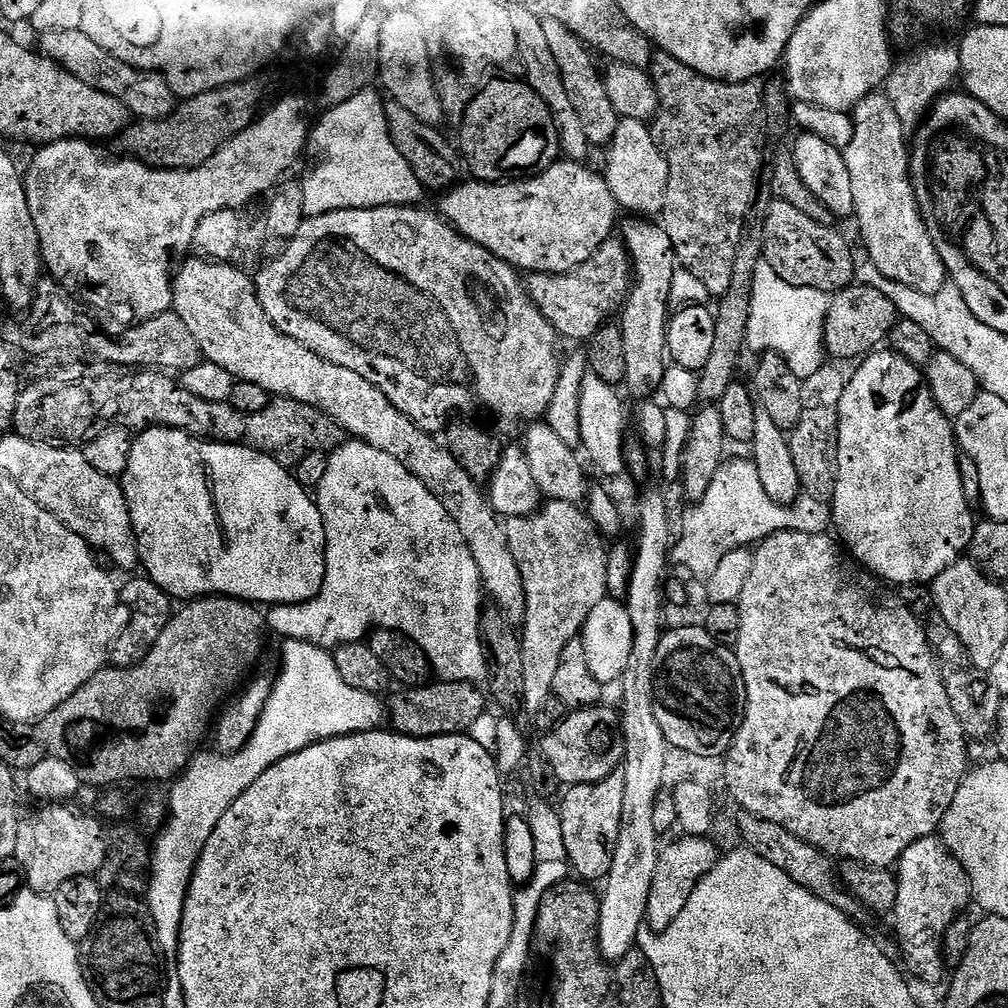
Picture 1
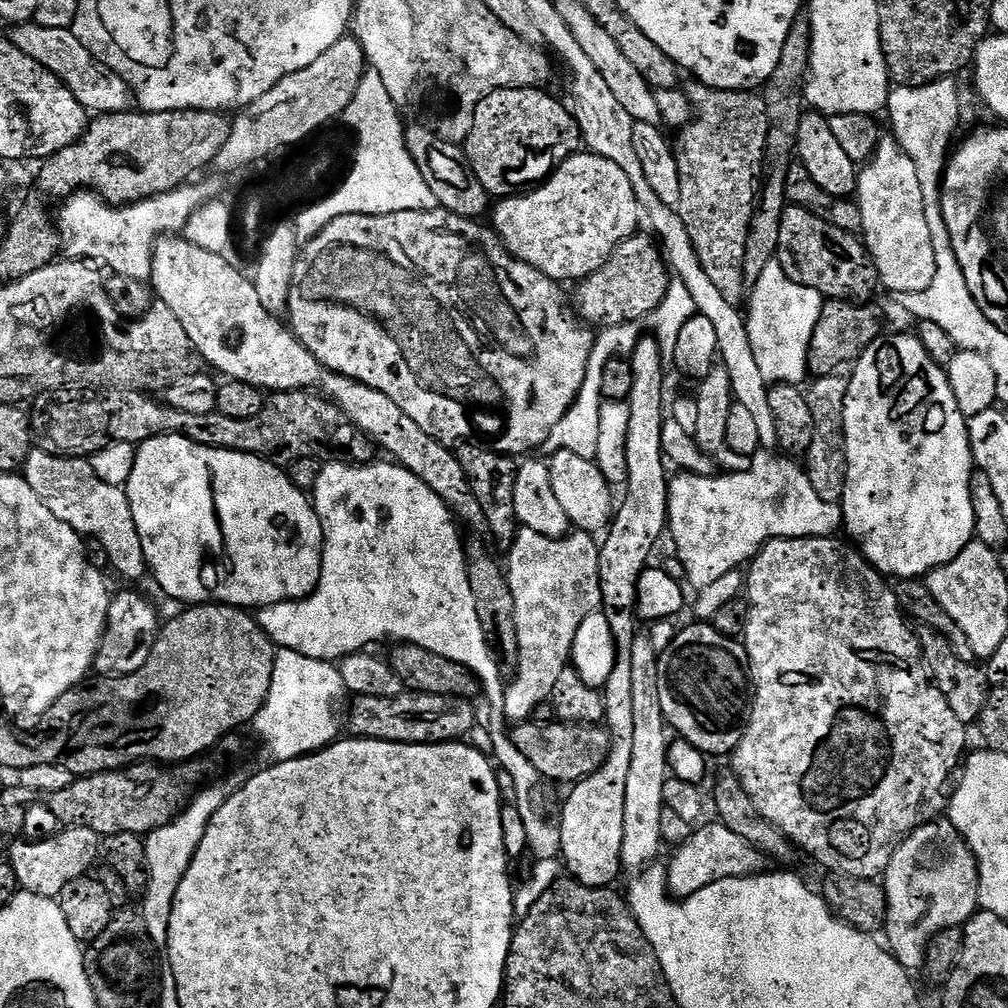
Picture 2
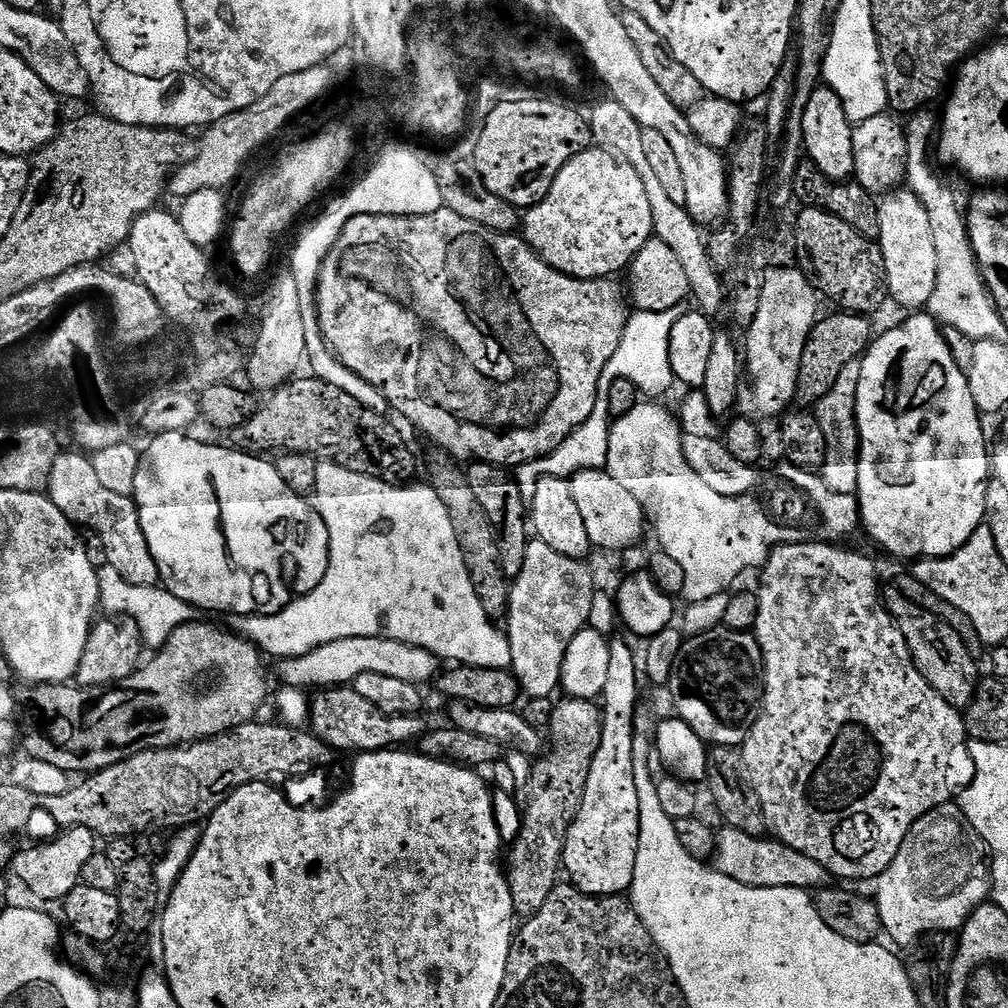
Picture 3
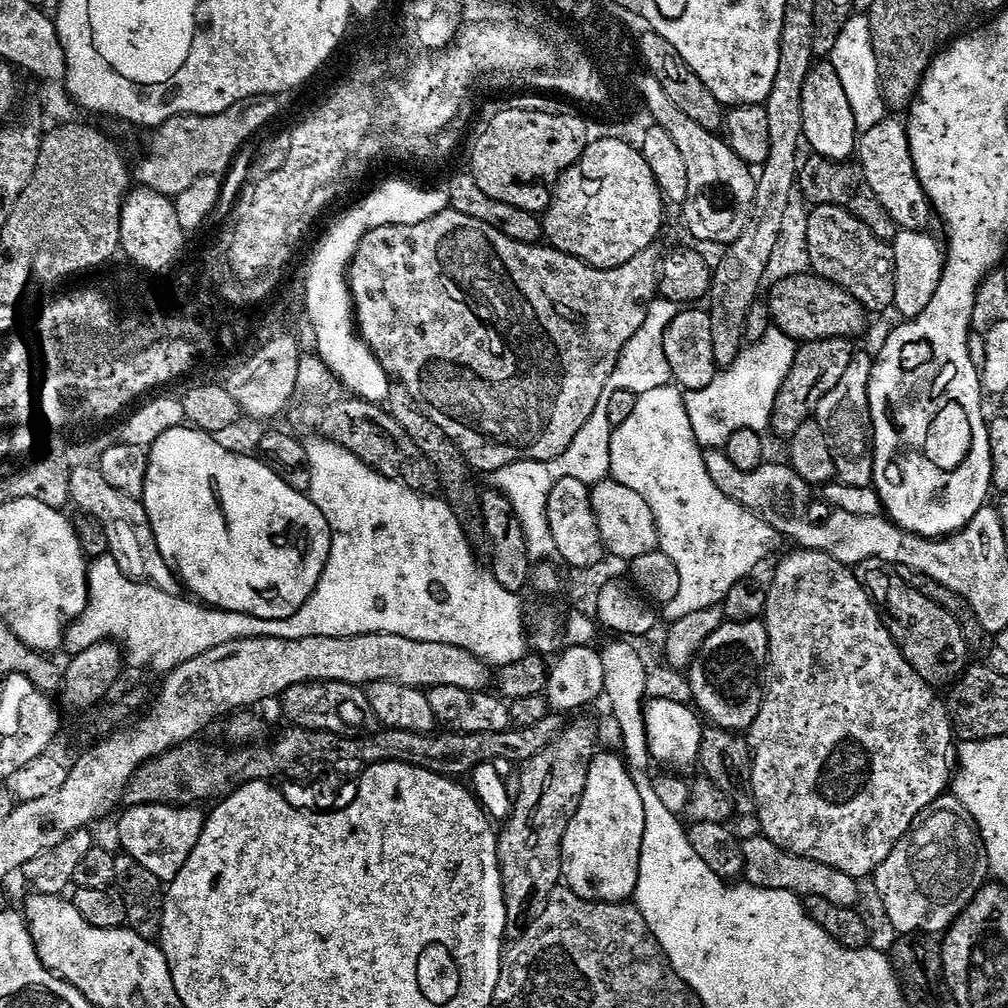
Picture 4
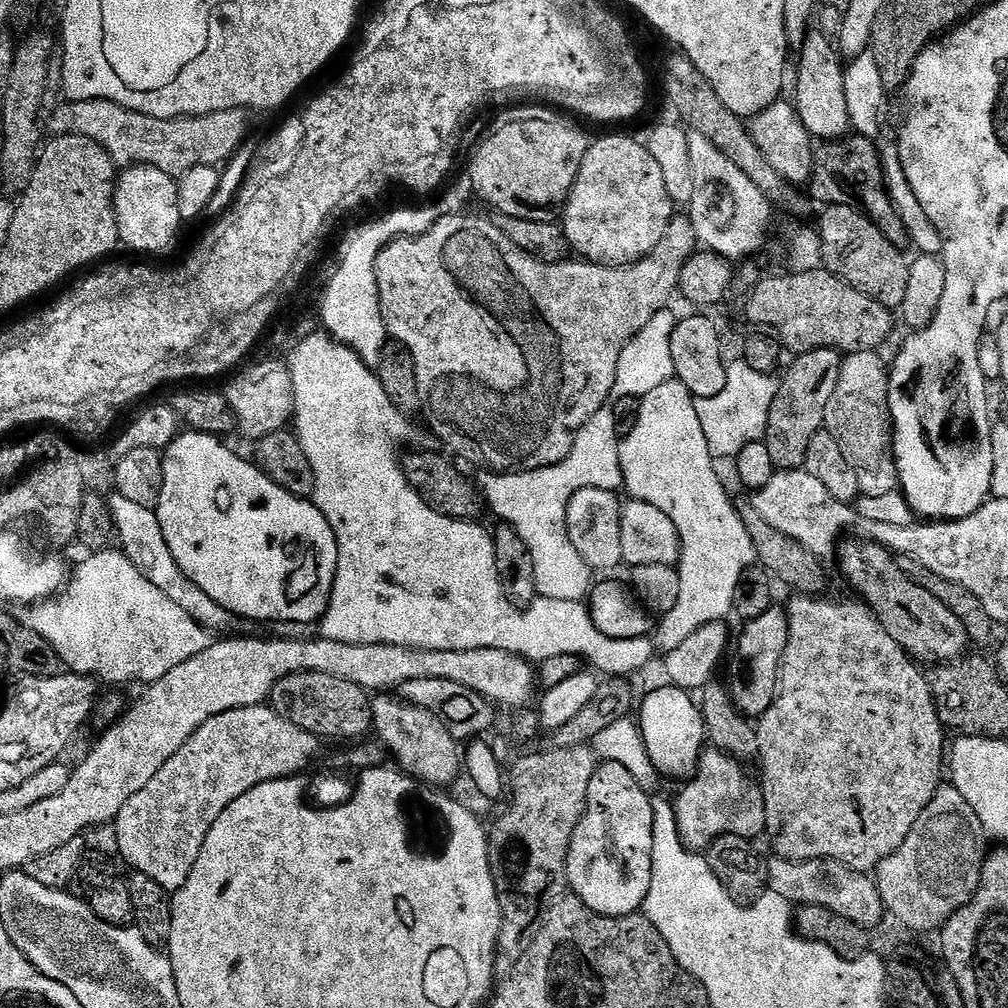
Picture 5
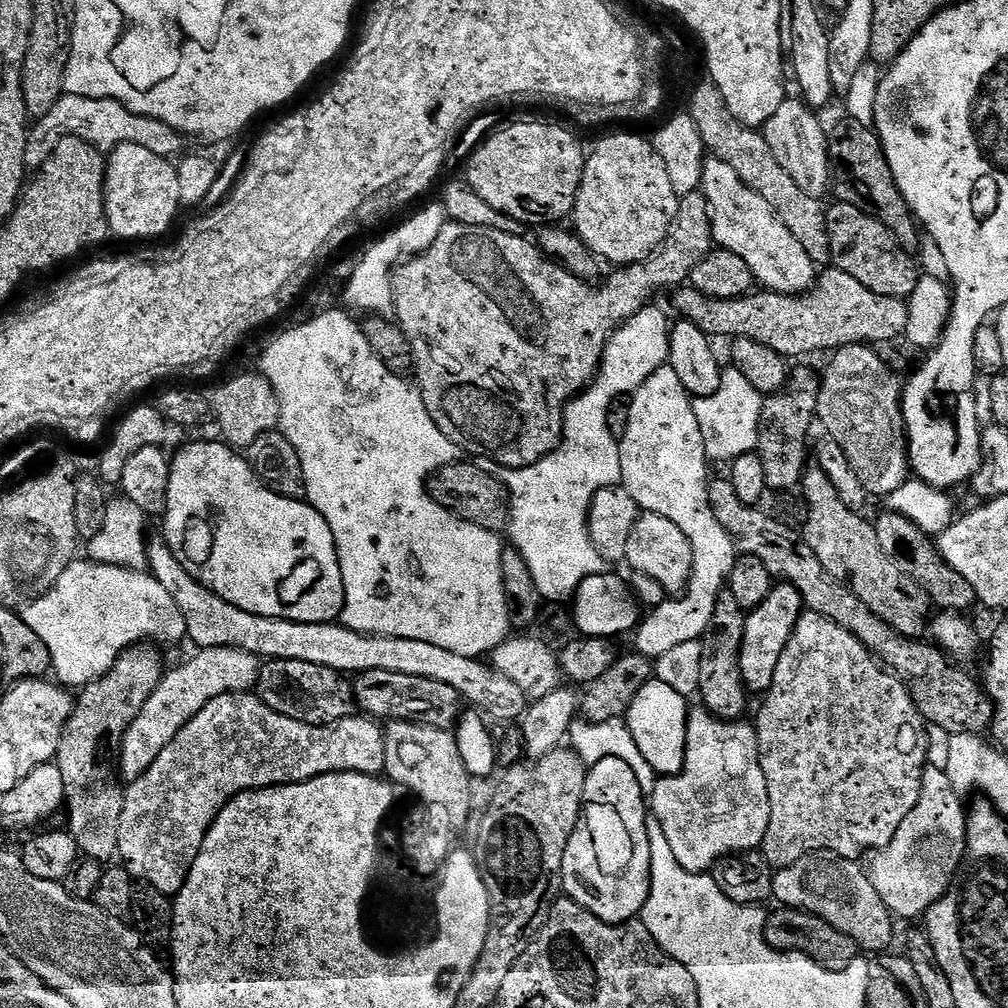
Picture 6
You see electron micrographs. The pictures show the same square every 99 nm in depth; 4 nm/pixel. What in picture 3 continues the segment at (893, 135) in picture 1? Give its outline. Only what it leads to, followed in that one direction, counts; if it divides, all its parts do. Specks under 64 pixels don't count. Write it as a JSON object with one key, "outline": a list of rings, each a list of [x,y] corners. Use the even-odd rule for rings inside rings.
{"outline":[[[893,190],[878,204],[879,246],[886,262],[888,294],[908,310],[923,309],[934,294],[938,282],[938,250],[934,250],[934,234],[930,230],[930,214],[911,190]]]}

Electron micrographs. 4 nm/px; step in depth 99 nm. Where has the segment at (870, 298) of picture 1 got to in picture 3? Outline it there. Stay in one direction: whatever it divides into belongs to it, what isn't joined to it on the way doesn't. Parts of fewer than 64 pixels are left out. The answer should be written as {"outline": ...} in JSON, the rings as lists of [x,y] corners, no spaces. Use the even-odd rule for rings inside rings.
{"outline":[[[843,310],[835,313],[837,316],[828,316],[817,319],[812,333],[808,336],[806,350],[802,350],[802,366],[798,370],[798,386],[796,400],[804,406],[814,406],[827,392],[832,389],[834,382],[838,382],[838,374],[850,366],[852,360],[860,360],[868,351],[869,344],[874,339],[872,324],[867,315]]]}

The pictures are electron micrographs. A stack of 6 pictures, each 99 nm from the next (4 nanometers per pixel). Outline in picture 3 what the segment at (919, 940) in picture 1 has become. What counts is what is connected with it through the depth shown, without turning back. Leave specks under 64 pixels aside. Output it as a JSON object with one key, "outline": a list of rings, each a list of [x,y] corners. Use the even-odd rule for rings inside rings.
{"outline":[[[959,803],[940,804],[914,822],[894,862],[874,887],[880,927],[897,949],[908,948],[919,936],[933,932],[955,933],[972,917],[973,910],[989,899],[992,869],[988,843],[974,830]]]}

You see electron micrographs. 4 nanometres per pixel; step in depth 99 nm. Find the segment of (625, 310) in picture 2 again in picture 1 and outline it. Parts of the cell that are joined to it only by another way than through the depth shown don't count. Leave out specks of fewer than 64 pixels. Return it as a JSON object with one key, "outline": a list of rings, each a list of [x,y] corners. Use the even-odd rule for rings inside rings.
{"outline":[[[620,238],[607,240],[585,264],[578,266],[573,272],[563,272],[557,276],[537,272],[529,275],[526,280],[530,298],[538,306],[538,310],[542,310],[546,322],[554,326],[557,336],[565,341],[584,342],[597,336],[601,328],[611,321],[608,319],[612,315],[615,317],[624,308],[630,299],[633,284],[632,259]]]}

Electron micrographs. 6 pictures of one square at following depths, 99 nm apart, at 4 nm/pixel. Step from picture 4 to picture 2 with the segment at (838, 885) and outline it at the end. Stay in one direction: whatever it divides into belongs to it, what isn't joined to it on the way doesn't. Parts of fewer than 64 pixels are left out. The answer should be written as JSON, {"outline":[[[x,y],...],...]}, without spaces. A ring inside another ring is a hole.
{"outline":[[[719,822],[703,824],[693,831],[692,839],[673,851],[676,853],[673,854],[672,861],[666,864],[668,884],[677,897],[693,896],[698,894],[698,890],[714,882],[722,882],[726,878],[755,876],[765,871],[766,857],[758,850],[754,850],[754,846],[746,842],[746,838],[738,838],[734,830]]]}

